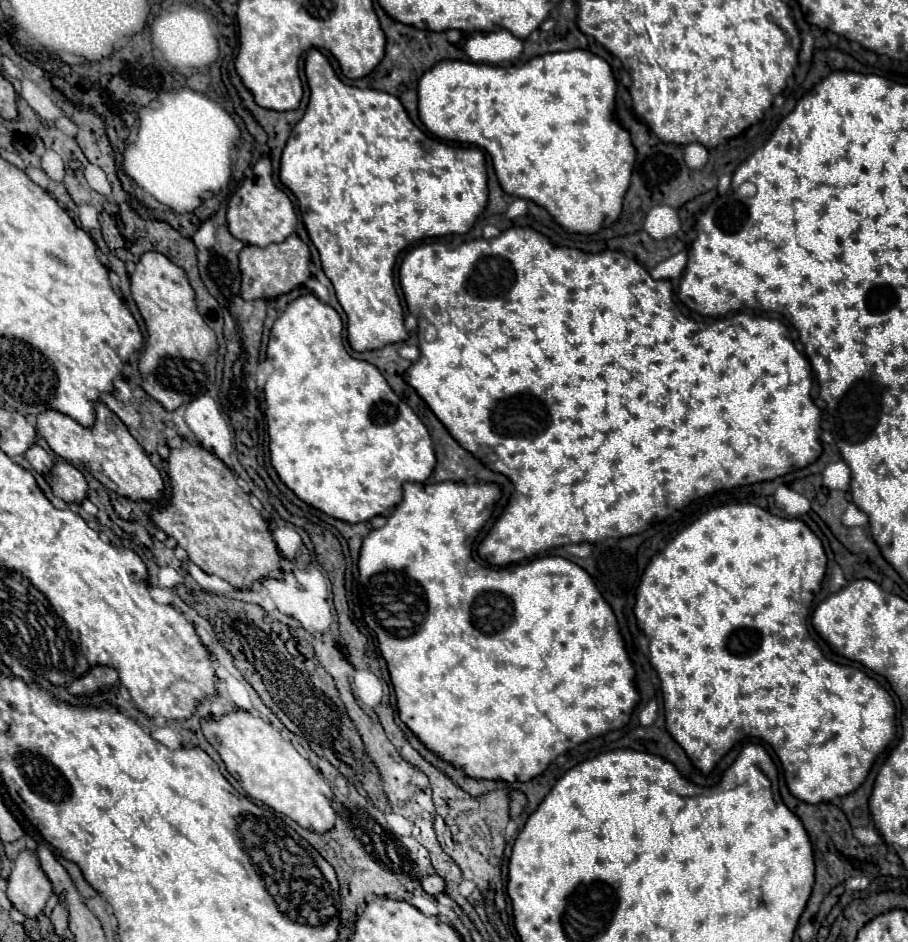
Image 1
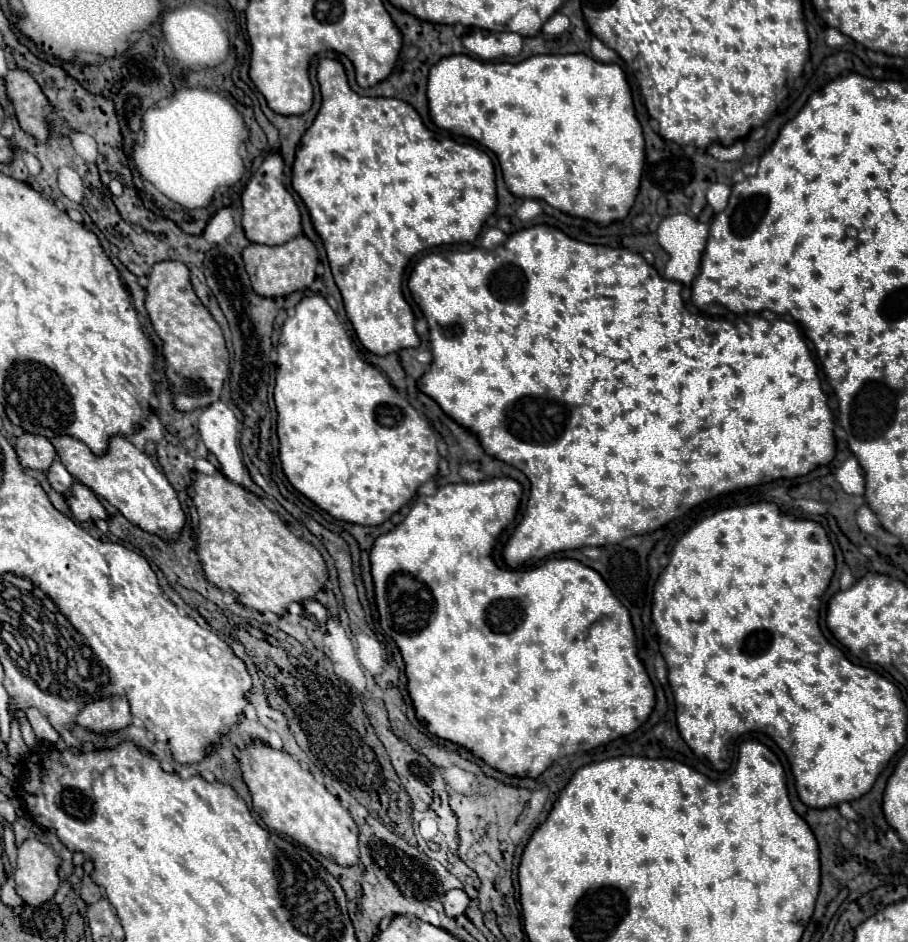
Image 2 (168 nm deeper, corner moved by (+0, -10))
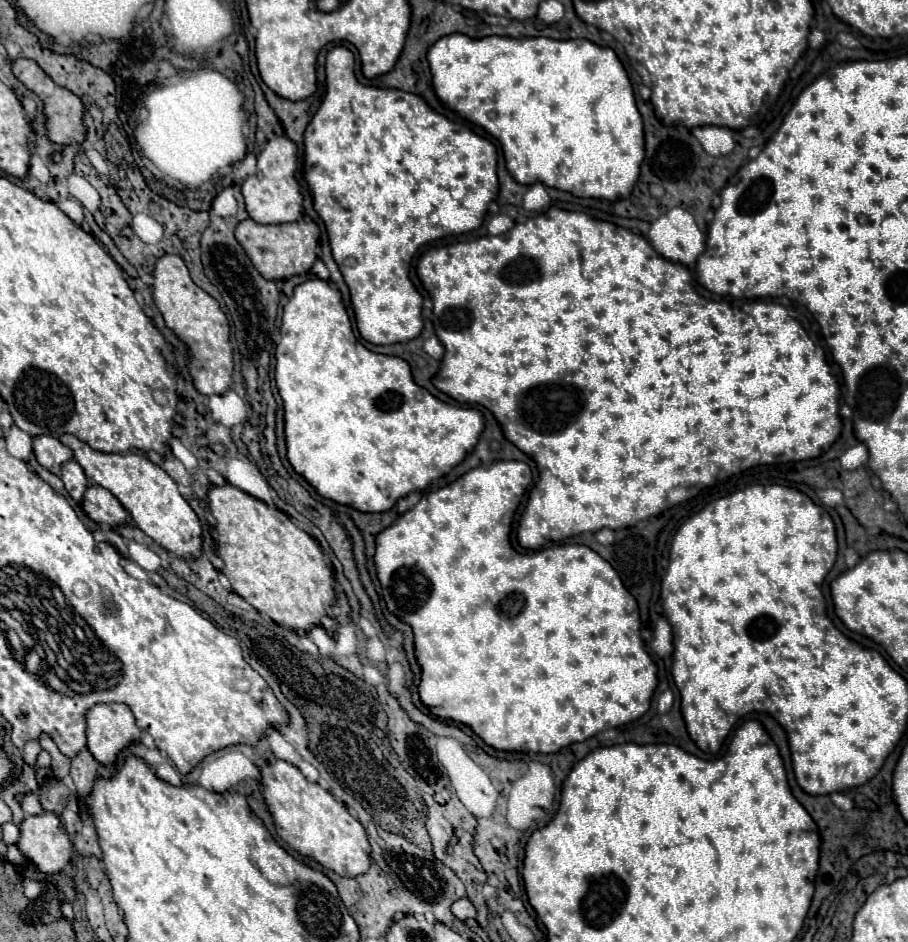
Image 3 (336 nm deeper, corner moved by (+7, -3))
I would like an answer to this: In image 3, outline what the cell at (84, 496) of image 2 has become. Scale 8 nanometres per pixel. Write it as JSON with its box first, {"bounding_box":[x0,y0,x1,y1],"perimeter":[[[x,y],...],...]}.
{"bounding_box":[82,486,128,528],"perimeter":[[[90,486],[82,500],[84,512],[98,524],[108,524],[112,528],[124,526],[128,522],[128,512],[120,500],[102,486]]]}

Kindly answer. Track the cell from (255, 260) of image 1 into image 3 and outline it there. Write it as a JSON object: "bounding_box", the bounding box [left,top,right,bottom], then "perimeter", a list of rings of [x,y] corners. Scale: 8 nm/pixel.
{"bounding_box":[236,218,320,280],"perimeter":[[[246,218],[236,226],[236,240],[244,246],[256,270],[266,280],[286,280],[290,276],[308,272],[316,262],[318,236],[320,228],[314,220],[296,220],[288,224],[256,224],[252,218]]]}

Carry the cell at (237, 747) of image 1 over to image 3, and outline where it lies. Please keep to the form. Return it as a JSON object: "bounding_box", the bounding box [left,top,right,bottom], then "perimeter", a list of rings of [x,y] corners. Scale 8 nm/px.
{"bounding_box":[260,760,372,878],"perimeter":[[[278,760],[278,764],[266,764],[262,768],[260,782],[264,800],[276,824],[276,832],[290,848],[340,876],[352,878],[368,872],[372,852],[368,834],[364,826],[346,810],[346,806],[338,804],[328,790],[324,790],[320,784],[308,782],[296,766],[284,760]]]}

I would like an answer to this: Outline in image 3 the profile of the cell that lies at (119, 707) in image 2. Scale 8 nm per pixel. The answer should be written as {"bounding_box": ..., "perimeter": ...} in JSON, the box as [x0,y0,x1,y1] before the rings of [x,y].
{"bounding_box":[86,704,140,766],"perimeter":[[[96,704],[86,714],[88,750],[104,766],[112,766],[118,754],[132,742],[140,742],[140,728],[126,704]]]}

